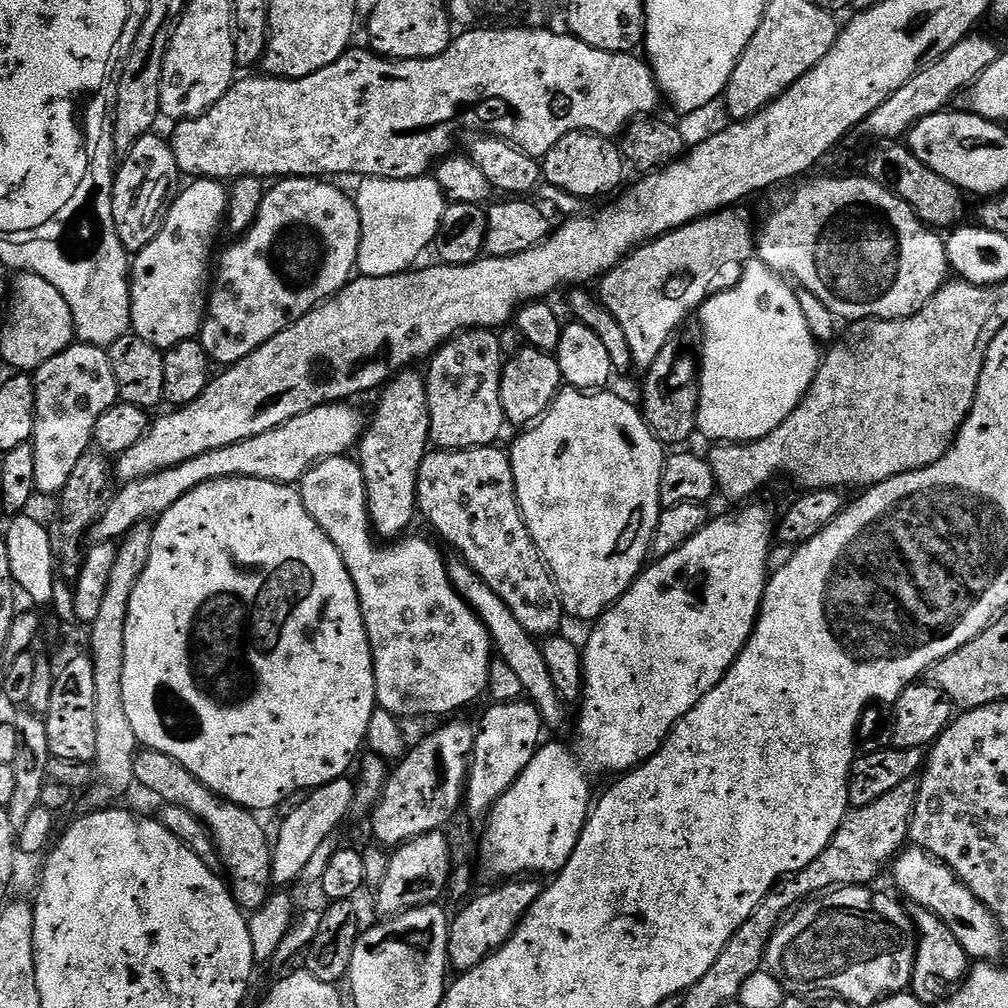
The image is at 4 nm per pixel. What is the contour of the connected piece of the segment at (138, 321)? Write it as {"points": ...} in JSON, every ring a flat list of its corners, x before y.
{"points":[[199,178,193,179,189,184,191,184,188,188,187,186,177,195,177,197,174,199,172,204,169,205,168,213,164,217,163,222,163,228,159,231,158,237,154,240,154,242,150,242,149,246,146,246,142,249,142,251,138,252,132,260,131,266,130,266,130,286,131,286,131,304,132,304,132,327,133,333,137,336,140,336,144,341,148,341,151,344,155,345,156,348,158,348,160,351,167,351,169,348,172,348,174,345,177,345,178,342,186,341,189,339,193,339,200,331,200,326,204,322,204,317,206,315,206,309,208,307,208,298,210,295,210,277,213,275,214,272,214,256,212,260,212,251,216,248,216,235,219,234,220,228,222,232,222,225,225,223,226,217,228,215,228,188,225,187,221,181,218,180,201,180]]}

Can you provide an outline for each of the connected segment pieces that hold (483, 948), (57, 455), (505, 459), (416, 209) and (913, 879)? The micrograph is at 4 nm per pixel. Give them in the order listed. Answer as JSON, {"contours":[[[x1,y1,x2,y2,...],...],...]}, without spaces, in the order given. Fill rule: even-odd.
{"contours":[[[508,878,497,888,476,896,457,916,451,917,448,926,448,963,451,971,463,974,474,970,490,954,494,954,514,934,514,930,522,922,522,918,538,902,542,884,536,878]],[[74,342,62,354,54,354,50,362,46,362,34,373,36,385,36,425,32,431,31,445,34,450,34,482,36,491,42,497,55,497,70,482,70,474,74,474,74,466,89,451,92,442,92,431,98,426,98,418,106,414,118,402,114,370,108,361,108,353,96,344]],[[500,446,486,448,467,448,457,452,447,450,429,451,427,458,418,470,418,488,416,503,421,517,428,519,428,524,448,544,457,548,464,563,469,564,475,572,490,585,510,606,514,618,527,630,533,638,544,638,555,633,560,624,560,619,565,619,564,604,560,601,560,591,548,565,540,556,538,546,530,534,520,513,516,487,514,486,514,470,512,457]],[[365,177,354,199,359,210,360,242,357,271,368,277,390,277,411,269,416,258,435,243,447,197,435,177,390,180]],[[908,846,891,861,891,872,892,880,901,892,899,895,905,901,914,900,912,902,917,907,930,910,942,922,946,922,946,926,954,930,954,938,958,938,969,958,976,962,996,962,1001,959,999,956,1004,952,1005,933,996,915,941,860,934,859,929,852,920,848]]]}

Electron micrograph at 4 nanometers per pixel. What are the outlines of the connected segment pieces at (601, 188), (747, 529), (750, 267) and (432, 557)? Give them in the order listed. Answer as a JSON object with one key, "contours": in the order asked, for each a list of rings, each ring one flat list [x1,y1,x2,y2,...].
{"contours":[[[568,132,542,157,542,176,551,187,566,190,591,202,595,196,608,196,624,180,626,161,619,143,594,132]],[[749,503,747,506,749,508,744,508,741,512,736,512,733,516,720,516,717,518,709,519,708,523,705,524,702,530,698,530,698,534,694,534,694,538,690,538,684,545,682,545,678,550,674,550,674,554,670,554,669,556,659,557,655,562,656,564,649,563,647,567,645,567,644,571,637,576,634,583,628,587,624,593,620,596,620,599,616,601,615,604,612,605,608,611,604,612,600,615,599,620,595,621,591,625,592,633,588,636,588,645,583,645,582,648,582,659,584,662,584,694,582,697,582,703,579,705,580,708,580,721,576,724,576,736,580,739,580,748,584,752,592,752,592,760,597,764,600,768,605,768,608,772,616,772,615,774,627,774,637,768,640,767,641,764,644,764,649,758,652,757,656,753,659,748,664,745,665,740,668,739,668,736,671,734,672,729,675,728,676,723,685,714,690,711,694,706,698,706,698,702,702,699,704,695,706,695,710,690,714,690,714,686,718,686,718,682,722,682,722,678,727,672,730,670,730,666,734,663,736,659,740,656,741,650,748,645,748,640,752,637,752,632,756,628,756,621,760,618,760,603,764,600,764,590,768,586,768,581,770,579,770,575,767,568,767,560,768,555,773,550,774,547,774,533,777,531,778,524,774,519,772,520,772,512,768,508,763,508,760,504,752,504]],[[759,258,749,260,743,272,744,277,729,292,717,291,714,298,705,300,698,309,698,317,700,316,704,330,704,365,700,368,700,380,698,379,700,409,698,410,696,427,699,435,701,437,704,435,706,439,712,440,711,442,751,442,770,435,774,429,782,426,782,422,786,422,789,414,798,407,800,400,808,392,808,387,811,386,822,359,821,349,816,349,819,348,818,342,812,337,812,331,806,322,806,314,802,314,802,306,798,302,793,285,787,279,771,272]],[[331,456,329,460,322,460,308,470,302,477,298,485,298,491,306,510,318,522,318,526,334,542,338,554,342,554,342,562,350,574,350,578,356,587,358,602,362,610,362,618,366,626,366,634,370,642,372,651,372,665,376,675,376,702,381,709,384,708,392,716,444,716,456,714,459,708,464,708,467,704,472,704,488,690,488,675,492,669,494,659,494,649,492,640,488,636,486,626,477,616,472,613,472,607,468,605,456,592,456,587,452,585,452,580,448,577,448,564,440,557,440,552,428,540,419,540,418,537,409,535,395,542,381,542,372,531,372,524,368,520,368,507,366,506,366,490,362,482,362,470,355,459,348,456]]]}

